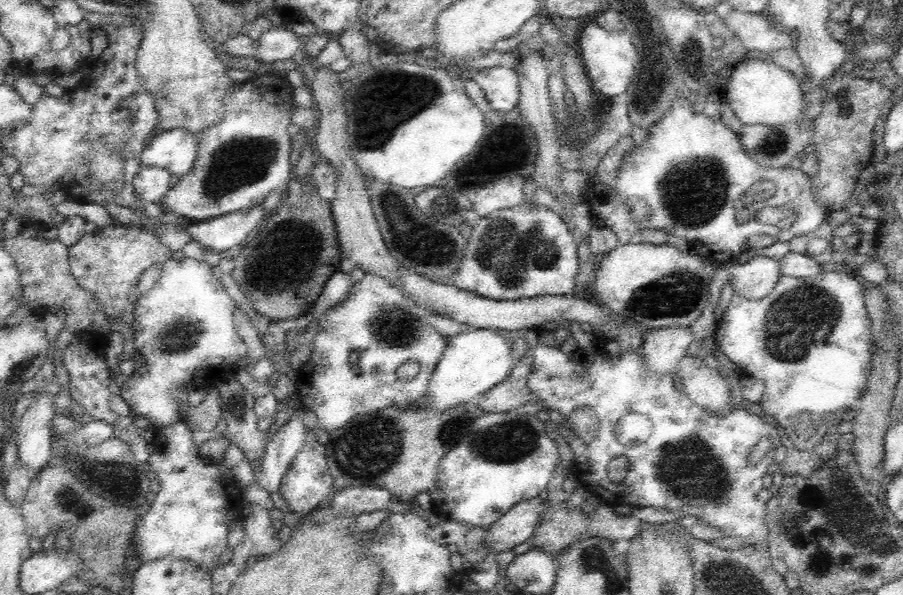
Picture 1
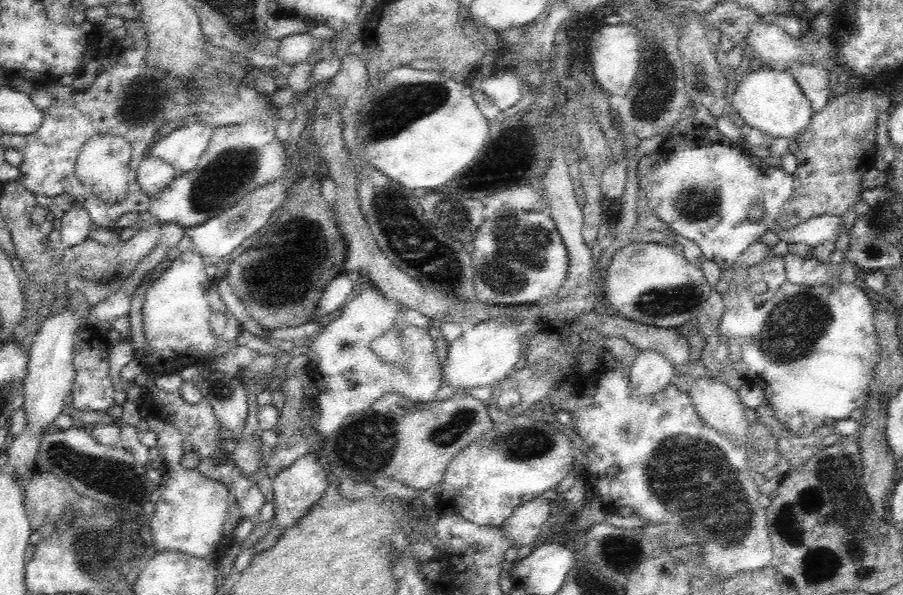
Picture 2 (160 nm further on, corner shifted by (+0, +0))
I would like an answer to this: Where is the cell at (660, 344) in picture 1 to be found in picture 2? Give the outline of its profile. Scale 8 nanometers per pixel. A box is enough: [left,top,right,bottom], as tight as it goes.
[629,350,678,394]

